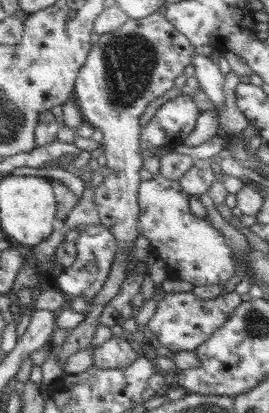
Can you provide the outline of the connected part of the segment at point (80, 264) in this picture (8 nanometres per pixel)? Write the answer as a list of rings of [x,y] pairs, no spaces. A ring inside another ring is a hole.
[[[102,224],[87,225],[76,238],[77,257],[72,265],[62,269],[56,280],[57,289],[68,297],[84,296],[92,305],[93,297],[103,288],[118,250],[114,234]]]

